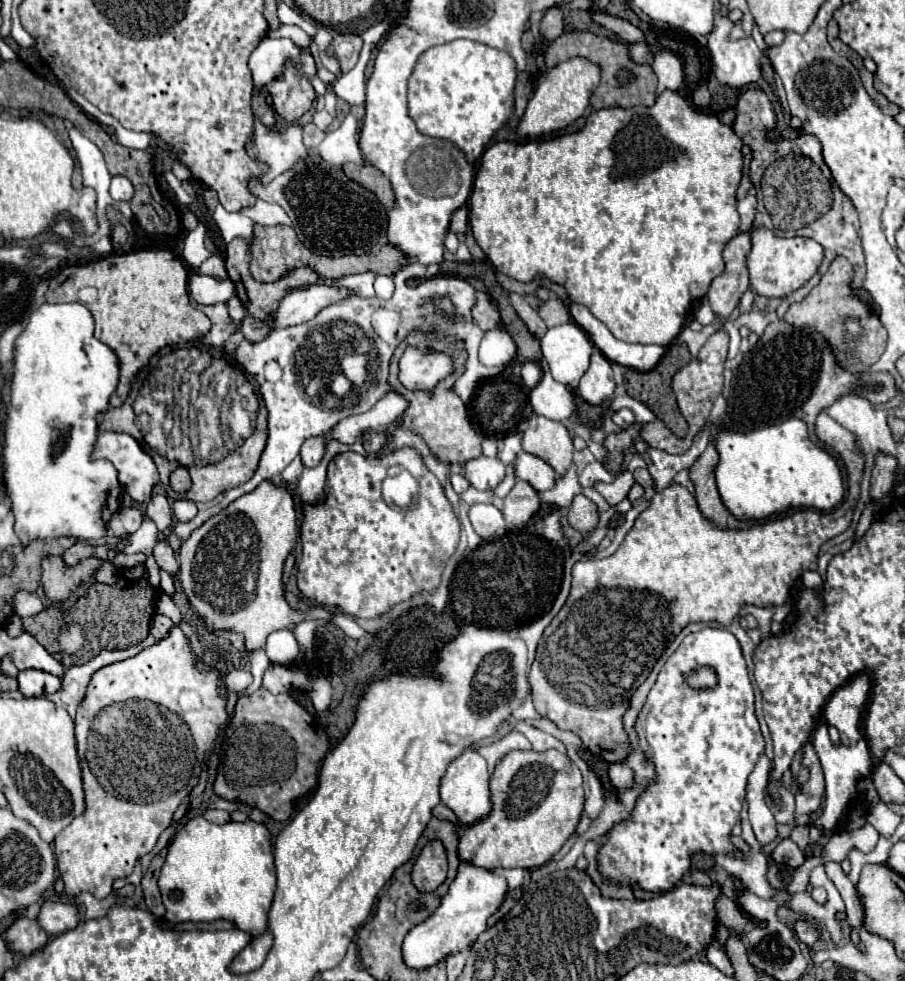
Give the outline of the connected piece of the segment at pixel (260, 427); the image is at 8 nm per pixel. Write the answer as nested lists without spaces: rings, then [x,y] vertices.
[[[259,402],[259,410],[257,410],[257,426],[253,430],[253,434],[243,442],[243,446],[239,446],[235,452],[231,452],[223,462],[217,464],[207,464],[207,466],[191,466],[191,480],[193,480],[193,488],[189,492],[185,492],[183,496],[177,498],[189,498],[193,502],[209,502],[213,500],[219,492],[225,492],[229,488],[235,488],[243,482],[247,482],[253,472],[257,470],[257,462],[261,458],[261,452],[265,448],[265,438],[267,438],[267,410],[265,404]]]

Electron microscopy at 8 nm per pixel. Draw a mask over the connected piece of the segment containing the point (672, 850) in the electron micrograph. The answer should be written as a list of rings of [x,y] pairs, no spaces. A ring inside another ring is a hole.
[[[705,628],[705,630],[699,630],[699,632],[693,632],[689,636],[685,636],[685,640],[681,642],[681,646],[673,652],[673,656],[663,664],[659,676],[657,676],[657,682],[653,684],[649,696],[647,696],[647,702],[645,706],[641,708],[639,716],[637,716],[637,722],[635,722],[635,732],[639,736],[639,744],[647,756],[647,760],[653,762],[655,766],[655,782],[645,786],[643,792],[639,794],[639,798],[635,800],[635,808],[631,812],[631,816],[619,824],[615,824],[609,832],[607,832],[607,842],[601,846],[601,850],[597,852],[597,864],[599,864],[599,872],[603,876],[605,882],[615,882],[615,884],[623,884],[623,886],[639,886],[641,890],[647,890],[647,892],[655,892],[655,894],[661,894],[661,892],[667,892],[671,890],[689,870],[691,870],[691,856],[697,854],[697,852],[705,852],[705,854],[735,854],[737,858],[745,858],[729,840],[731,836],[731,830],[733,826],[739,822],[739,812],[741,812],[741,806],[743,806],[743,800],[745,800],[745,792],[747,792],[747,778],[749,774],[753,772],[755,764],[757,764],[757,758],[765,752],[765,740],[763,740],[763,734],[759,730],[759,722],[755,718],[755,708],[753,708],[753,684],[751,684],[751,678],[749,678],[749,670],[747,670],[747,664],[745,664],[745,658],[743,658],[743,652],[741,652],[741,644],[737,642],[737,638],[727,632],[727,630],[721,630],[721,628]],[[707,672],[713,672],[715,674],[715,680],[705,680],[703,674]]]

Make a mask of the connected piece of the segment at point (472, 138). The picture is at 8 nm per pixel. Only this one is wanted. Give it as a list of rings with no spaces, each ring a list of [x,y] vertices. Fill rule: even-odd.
[[[455,40],[441,44],[427,50],[417,62],[417,68],[409,80],[409,114],[423,134],[451,140],[467,154],[469,162],[477,162],[491,136],[501,128],[503,122],[511,118],[515,80],[515,62],[503,50],[473,40]]]

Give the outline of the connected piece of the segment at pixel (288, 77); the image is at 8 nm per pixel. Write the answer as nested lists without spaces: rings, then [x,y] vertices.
[[[301,50],[301,64],[303,70],[287,66],[285,76],[281,80],[273,80],[265,88],[273,96],[275,112],[289,122],[301,118],[315,100],[315,90],[309,84],[309,78],[315,76],[315,60],[305,50]]]

